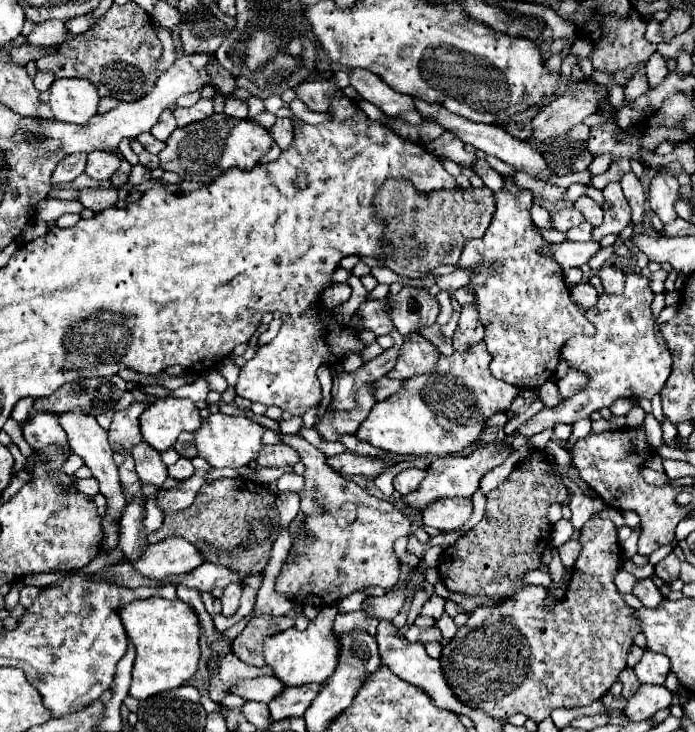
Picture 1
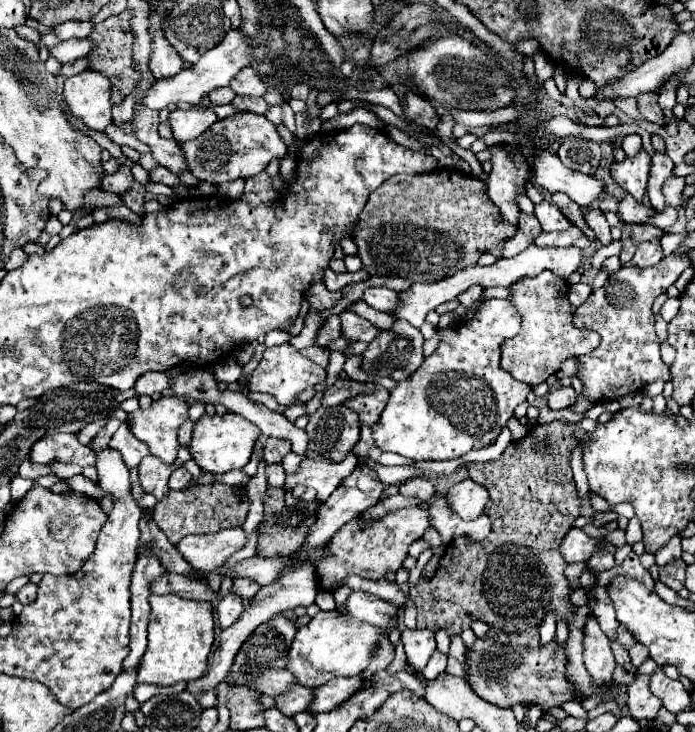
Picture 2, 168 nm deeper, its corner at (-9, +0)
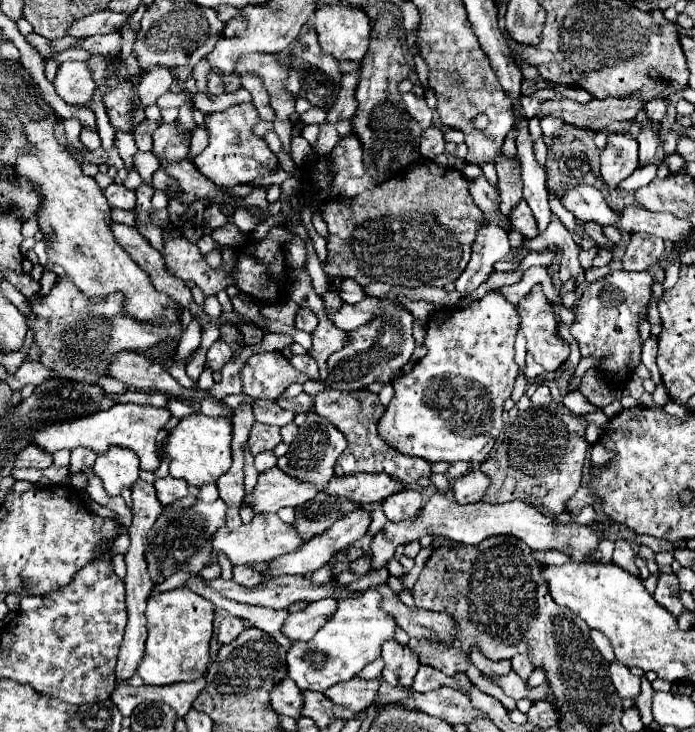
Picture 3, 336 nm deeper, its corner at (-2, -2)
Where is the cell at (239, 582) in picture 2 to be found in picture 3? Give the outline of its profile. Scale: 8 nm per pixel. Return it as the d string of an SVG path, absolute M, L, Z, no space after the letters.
M234 566L234 582L246 588L254 588L262 582L262 574L252 570L250 566Z

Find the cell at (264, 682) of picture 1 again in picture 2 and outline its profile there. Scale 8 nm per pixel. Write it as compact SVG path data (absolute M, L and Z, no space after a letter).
M293 684L289 686L287 692L275 696L275 700L277 700L277 708L285 716L295 716L299 712L309 712L309 700L313 700L313 690L301 684Z

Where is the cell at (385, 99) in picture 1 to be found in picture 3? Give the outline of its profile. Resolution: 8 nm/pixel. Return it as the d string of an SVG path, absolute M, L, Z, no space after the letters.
M408 92L408 94L402 94L402 102L406 104L408 114L420 124L422 130L432 126L432 110L426 106L424 100L418 100L412 92Z

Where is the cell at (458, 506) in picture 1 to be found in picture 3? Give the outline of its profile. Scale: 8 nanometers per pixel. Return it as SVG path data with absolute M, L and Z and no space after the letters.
M472 468L470 472L462 474L452 484L452 492L454 492L456 504L464 506L464 504L480 502L480 498L488 490L488 484L490 484L490 480L478 468Z

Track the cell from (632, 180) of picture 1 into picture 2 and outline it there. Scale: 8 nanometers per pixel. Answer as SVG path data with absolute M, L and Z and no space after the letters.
M641 148L637 156L633 158L627 156L623 162L613 162L609 166L611 178L633 198L641 200L649 176L649 164L651 164L651 156L645 152L645 148Z

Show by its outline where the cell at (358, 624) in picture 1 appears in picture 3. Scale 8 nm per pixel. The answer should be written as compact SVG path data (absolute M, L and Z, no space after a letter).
M352 678L350 682L338 682L338 686L330 686L324 694L336 706L344 706L352 712L360 712L376 700L378 680L362 680Z

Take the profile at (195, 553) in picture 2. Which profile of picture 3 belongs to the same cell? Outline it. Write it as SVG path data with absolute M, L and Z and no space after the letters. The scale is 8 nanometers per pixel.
M254 514L252 522L242 524L236 530L230 530L228 526L222 526L212 536L212 550L222 552L230 558L232 564L254 564L254 562L270 562L282 554L288 554L290 550L296 550L302 544L296 530L292 530L290 524L284 524L278 514Z

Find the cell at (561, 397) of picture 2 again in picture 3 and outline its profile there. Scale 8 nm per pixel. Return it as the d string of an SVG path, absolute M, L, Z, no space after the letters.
M540 384L538 390L534 392L534 396L530 398L534 402L536 408L542 408L542 406L548 406L552 404L552 394L550 394L550 388L546 384Z

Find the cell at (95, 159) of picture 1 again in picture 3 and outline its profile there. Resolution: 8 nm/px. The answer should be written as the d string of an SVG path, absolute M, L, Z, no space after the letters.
M112 182L108 188L104 188L104 196L108 198L110 206L124 208L124 210L134 210L136 206L136 196L132 190L128 190L124 184Z

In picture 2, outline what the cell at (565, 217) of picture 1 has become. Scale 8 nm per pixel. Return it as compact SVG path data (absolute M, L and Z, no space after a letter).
M547 200L541 204L535 204L535 218L541 224L543 232L553 232L553 230L567 230L569 220L559 212L559 208Z

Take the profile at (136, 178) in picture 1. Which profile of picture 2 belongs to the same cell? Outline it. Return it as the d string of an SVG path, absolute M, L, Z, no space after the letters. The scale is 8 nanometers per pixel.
M157 166L155 170L151 170L149 176L151 176L153 182L161 182L161 184L167 184L167 186L179 186L181 184L179 182L179 176L175 176L173 172L165 170L163 166Z

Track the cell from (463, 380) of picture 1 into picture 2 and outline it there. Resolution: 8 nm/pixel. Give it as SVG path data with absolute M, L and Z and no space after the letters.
M487 300L487 302L477 310L477 314L475 314L473 320L469 320L469 322L455 322L455 324L451 324L451 326L447 326L447 328L439 328L441 342L439 342L437 350L435 350L429 358L425 358L425 362L421 364L421 368L417 368L417 372L413 372L413 376L409 376L407 380L399 382L397 388L391 392L391 398L389 398L389 402L387 402L387 406L385 406L385 410L383 410L381 418L379 418L379 422L373 426L373 440L375 440L375 444L377 444L383 452L395 452L395 454L401 454L401 456L405 456L405 458L409 458L409 460L451 460L451 458L459 458L459 456L463 456L463 454L467 454L467 452L471 452L471 450L479 450L479 448L485 448L485 446L493 444L493 442L497 440L497 436L501 434L501 428L503 428L503 426L507 424L507 420L511 418L515 406L519 406L521 402L525 402L525 400L527 400L527 394L529 394L529 390L531 390L527 384L517 382L509 372L503 372L503 368L501 368L501 364L499 364L499 360L501 360L501 348L499 348L499 346L501 346L507 338L517 336L519 330L521 330L521 314L517 312L517 308L515 308L509 300Z

